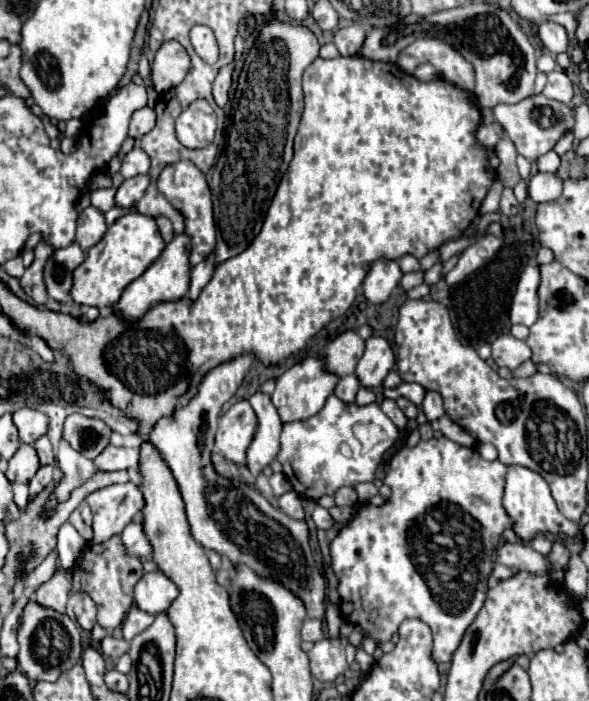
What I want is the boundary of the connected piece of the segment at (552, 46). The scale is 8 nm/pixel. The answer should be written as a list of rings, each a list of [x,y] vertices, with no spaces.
[[[549,20],[539,24],[539,40],[543,42],[543,46],[551,54],[567,52],[567,48],[569,48],[569,36],[567,36],[565,28],[561,24],[555,24],[555,22],[549,22]]]

